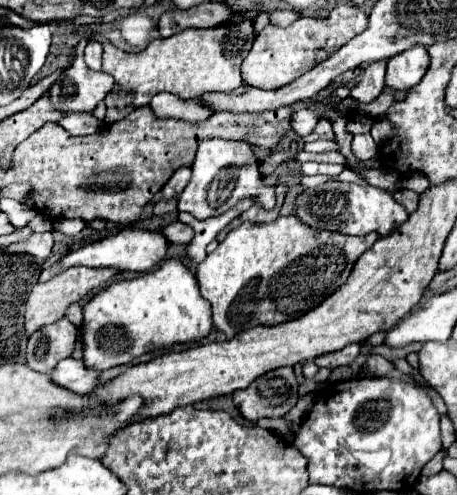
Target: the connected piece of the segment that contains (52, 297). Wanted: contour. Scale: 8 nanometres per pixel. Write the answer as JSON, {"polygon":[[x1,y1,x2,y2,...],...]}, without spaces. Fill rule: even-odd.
{"polygon":[[78,266,78,268,68,268,64,272,60,272,58,276,54,276,52,280,44,282,44,284,36,284,28,296,28,302,26,302,26,314,24,314,24,320,26,320,26,334,34,334,38,328,46,326,46,324,52,324,56,320,60,320,68,306,74,304,74,302,80,302,90,290,102,286,104,282,108,282,114,274,118,274,116,268,86,268,86,266]]}

